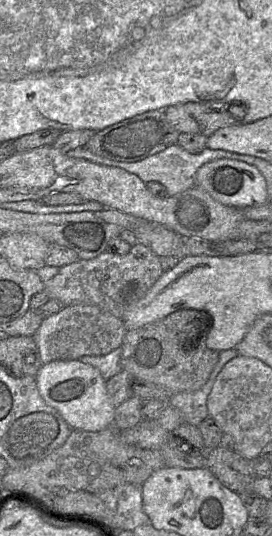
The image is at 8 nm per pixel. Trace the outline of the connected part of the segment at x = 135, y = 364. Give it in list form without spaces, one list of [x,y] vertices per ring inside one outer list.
[[[178,310],[143,327],[128,330],[122,348],[122,370],[133,379],[156,384],[171,393],[195,391],[209,379],[219,359],[219,352],[205,346],[213,321],[206,311]]]

